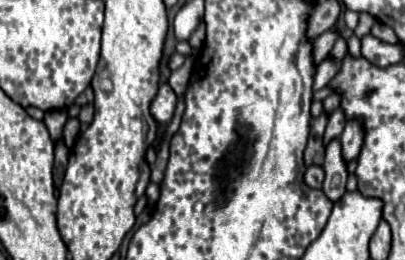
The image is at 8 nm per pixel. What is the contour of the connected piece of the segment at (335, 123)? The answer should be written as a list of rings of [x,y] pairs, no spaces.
[[[339,106],[339,108],[335,108],[333,112],[331,112],[331,116],[329,116],[329,124],[327,124],[327,130],[325,130],[325,144],[329,142],[329,138],[337,138],[337,136],[341,136],[341,132],[343,132],[343,128],[345,128],[345,112],[343,112],[343,108]]]

